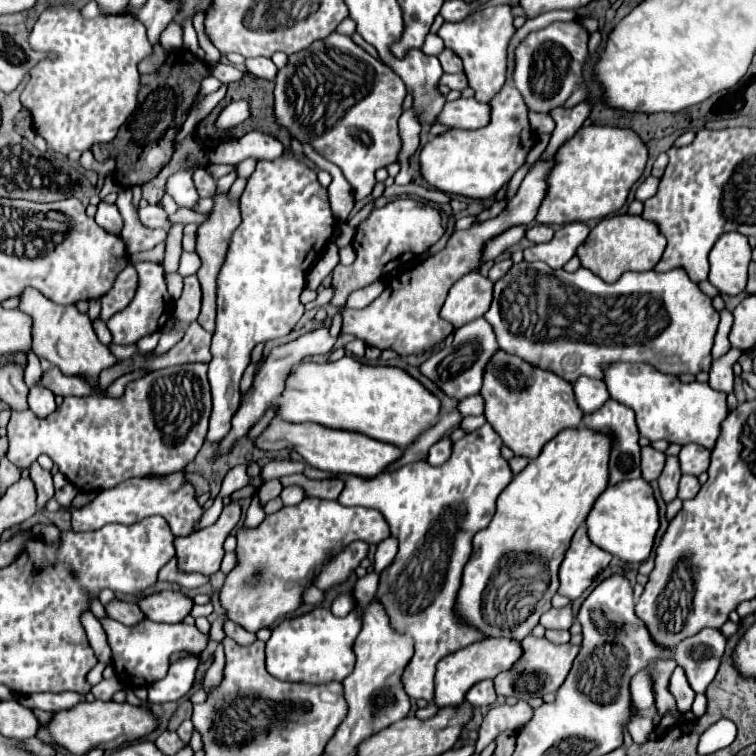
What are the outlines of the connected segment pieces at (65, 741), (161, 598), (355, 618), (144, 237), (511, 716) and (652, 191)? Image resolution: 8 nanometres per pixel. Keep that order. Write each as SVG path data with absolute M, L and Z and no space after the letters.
M80 701L76 707L68 711L58 711L48 725L42 725L36 737L46 743L58 743L76 755L86 755L94 747L102 749L118 749L124 743L132 743L150 735L158 727L156 715L148 707L134 707L130 703L114 703L114 701Z
M160 591L144 597L138 605L150 621L182 623L184 617L190 615L194 601L180 591Z
M368 573L366 577L358 579L356 589L354 589L354 609L338 619L330 613L330 609L326 607L316 607L312 613L306 613L302 617L296 619L284 619L282 623L278 623L272 629L272 637L266 641L266 669L270 675L274 675L276 679L282 681L290 681L290 683L308 683L308 685L324 685L324 683L332 683L332 681L342 681L346 675L350 675L350 671L354 669L354 639L360 633L360 621L362 621L362 611L366 609L366 605L370 605L374 593L378 587L378 573Z
M122 189L118 193L116 207L120 209L122 219L124 219L124 229L120 235L126 241L126 247L130 249L130 253L152 249L152 245L158 245L160 241L166 239L166 233L161 228L148 229L140 223L138 209L134 209L130 189Z
M520 699L516 705L496 705L492 707L486 717L484 717L484 723L478 731L477 739L477 753L480 752L494 739L498 736L498 731L504 731L504 729L516 729L518 725L526 723L532 715L532 707Z
M650 175L650 177L636 189L636 199L638 199L638 201L646 201L646 199L650 199L652 195L656 195L658 183L660 183L660 179L654 177L654 175Z

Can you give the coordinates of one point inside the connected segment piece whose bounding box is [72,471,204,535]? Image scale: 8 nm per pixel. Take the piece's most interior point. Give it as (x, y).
(170, 496)

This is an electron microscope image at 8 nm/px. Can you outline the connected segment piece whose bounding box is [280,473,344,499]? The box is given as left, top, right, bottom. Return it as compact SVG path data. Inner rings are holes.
M304 473L298 475L288 475L288 477L280 477L280 483L284 487L288 485L300 485L308 497L316 495L322 499L338 499L340 491L342 491L342 481L340 479L324 479L324 481L312 481L308 479Z

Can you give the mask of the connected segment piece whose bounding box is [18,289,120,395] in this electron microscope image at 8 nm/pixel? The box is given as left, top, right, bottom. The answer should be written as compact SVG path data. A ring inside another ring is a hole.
M26 289L22 293L18 309L34 319L32 351L38 357L48 359L64 375L82 375L82 379L86 379L94 387L94 395L102 395L106 391L106 389L98 387L98 375L102 369L114 367L114 363L120 363L120 361L114 359L110 349L98 341L88 315L78 313L78 309L74 305L58 305L58 303L46 299L36 289Z

